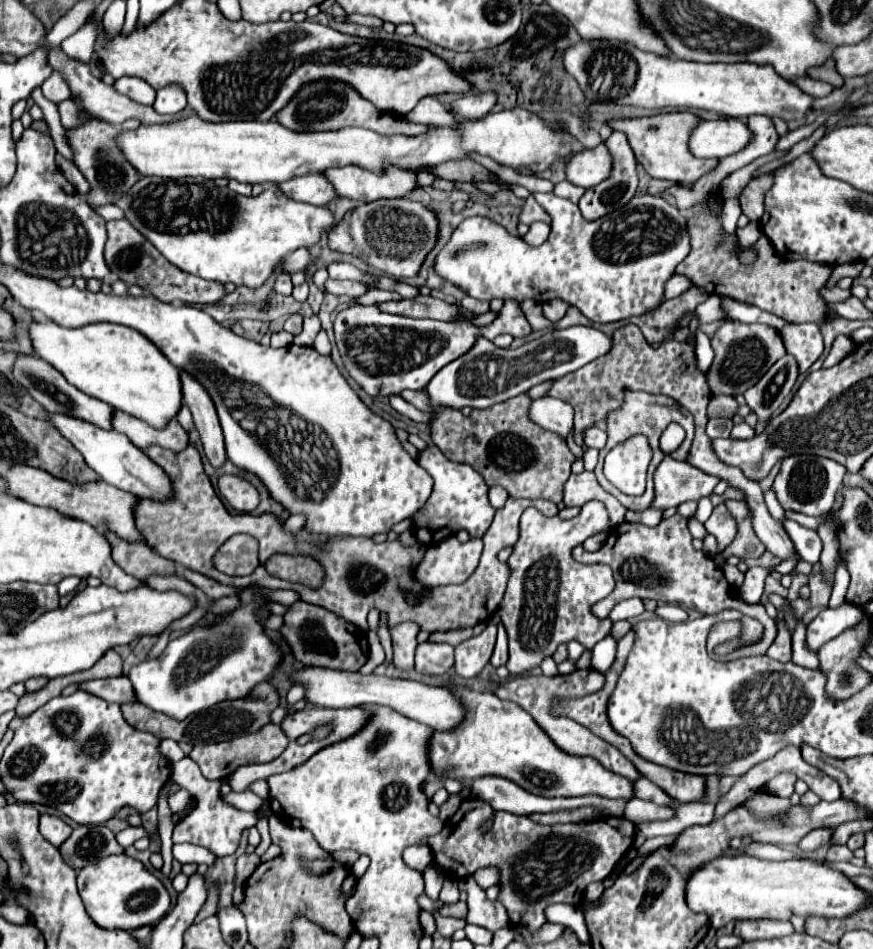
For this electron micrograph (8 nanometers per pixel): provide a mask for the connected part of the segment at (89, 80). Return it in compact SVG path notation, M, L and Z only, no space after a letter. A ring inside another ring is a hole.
M57 45L57 47L51 47L49 53L47 53L47 65L61 73L63 81L69 85L71 89L71 97L77 99L81 103L81 107L95 119L101 119L101 121L109 121L111 125L121 125L125 119L129 117L137 117L141 119L141 123L157 123L157 121L173 121L177 117L187 117L187 111L183 113L177 113L177 115L159 115L155 113L153 107L143 107L143 105L133 105L133 101L129 101L127 97L121 97L111 85L105 85L101 83L97 77L91 75L91 69L89 69L89 63L83 63L83 61L77 61L73 57L67 57L63 53L63 49Z

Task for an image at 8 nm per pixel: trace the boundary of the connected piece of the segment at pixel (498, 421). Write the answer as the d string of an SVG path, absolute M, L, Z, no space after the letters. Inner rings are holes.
M405 391L401 397L417 409L435 415L431 421L431 437L449 461L471 465L483 475L487 485L501 485L511 497L549 499L553 503L561 501L561 489L571 475L575 457L563 437L529 421L527 407L531 399L527 393L487 409L477 409L469 417L463 417L457 409L431 409L425 391Z

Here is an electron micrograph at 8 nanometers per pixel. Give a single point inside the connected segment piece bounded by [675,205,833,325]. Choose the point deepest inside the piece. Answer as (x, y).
(789, 289)

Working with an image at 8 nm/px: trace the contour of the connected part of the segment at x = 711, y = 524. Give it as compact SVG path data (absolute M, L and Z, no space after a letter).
M719 503L709 521L705 521L705 529L717 539L717 555L721 555L725 551L727 545L731 545L735 533L737 533L737 527L735 527L735 521L731 517L731 513L725 509L725 503Z

